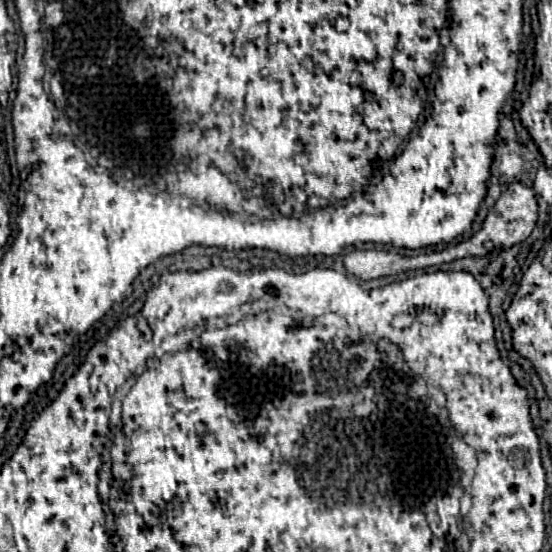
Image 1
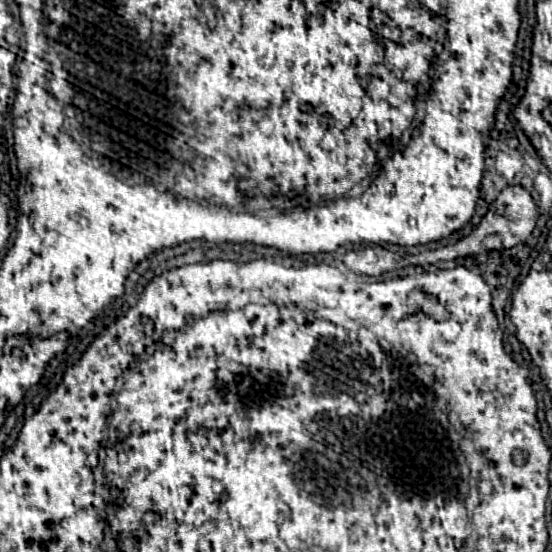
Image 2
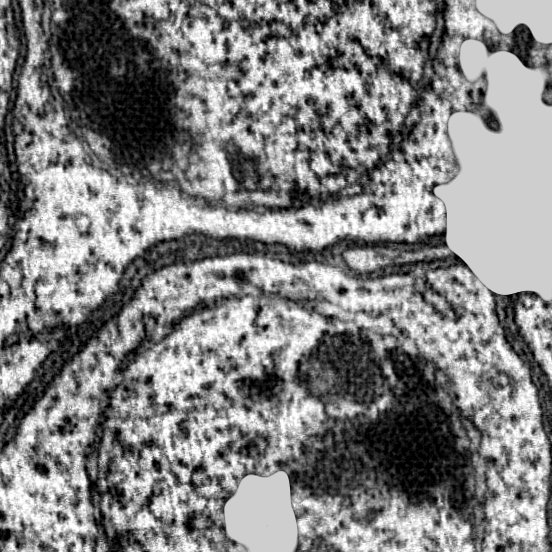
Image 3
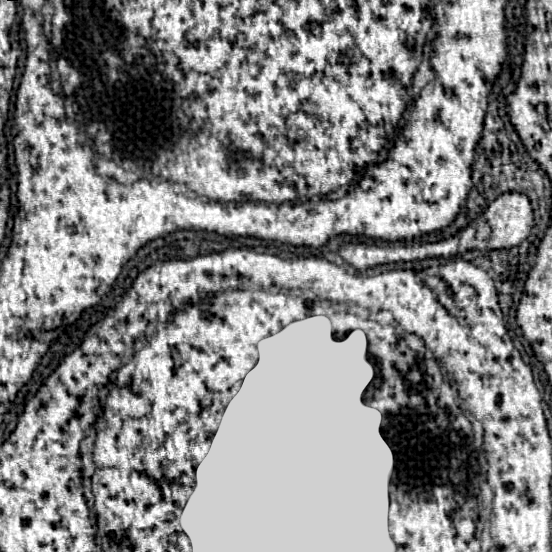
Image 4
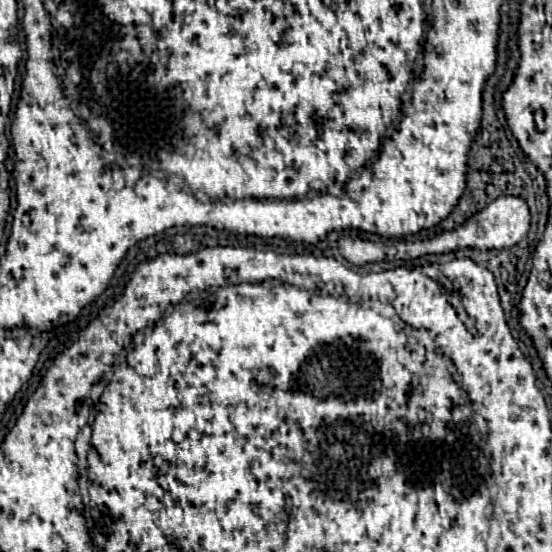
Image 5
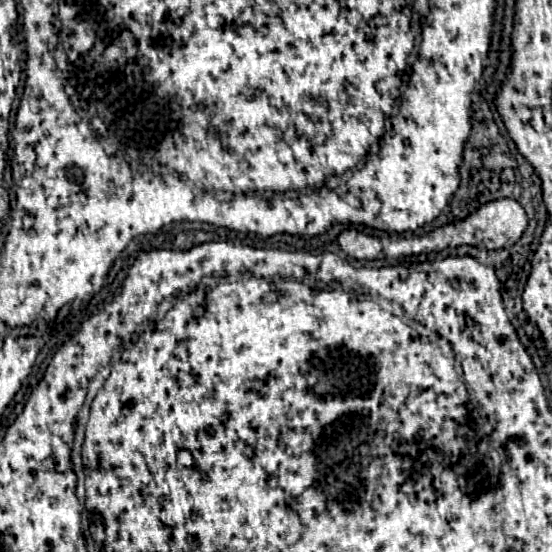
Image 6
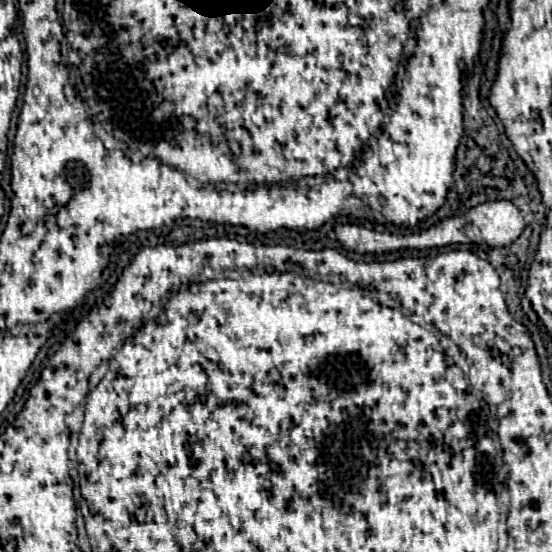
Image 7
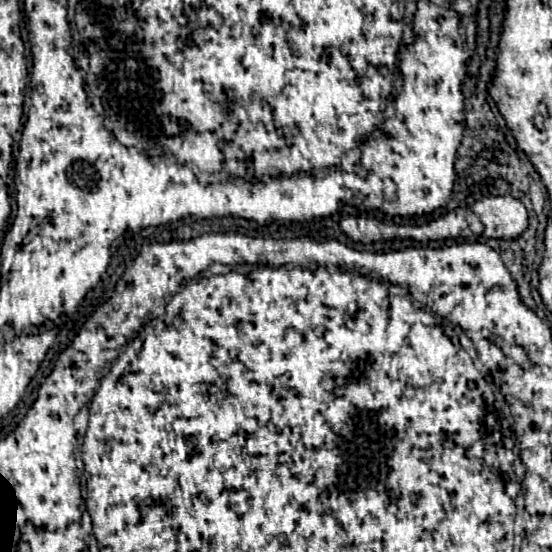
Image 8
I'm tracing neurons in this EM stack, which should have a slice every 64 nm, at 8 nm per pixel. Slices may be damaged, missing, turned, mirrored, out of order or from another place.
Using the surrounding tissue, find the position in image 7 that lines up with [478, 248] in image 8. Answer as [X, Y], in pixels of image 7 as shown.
[470, 253]

